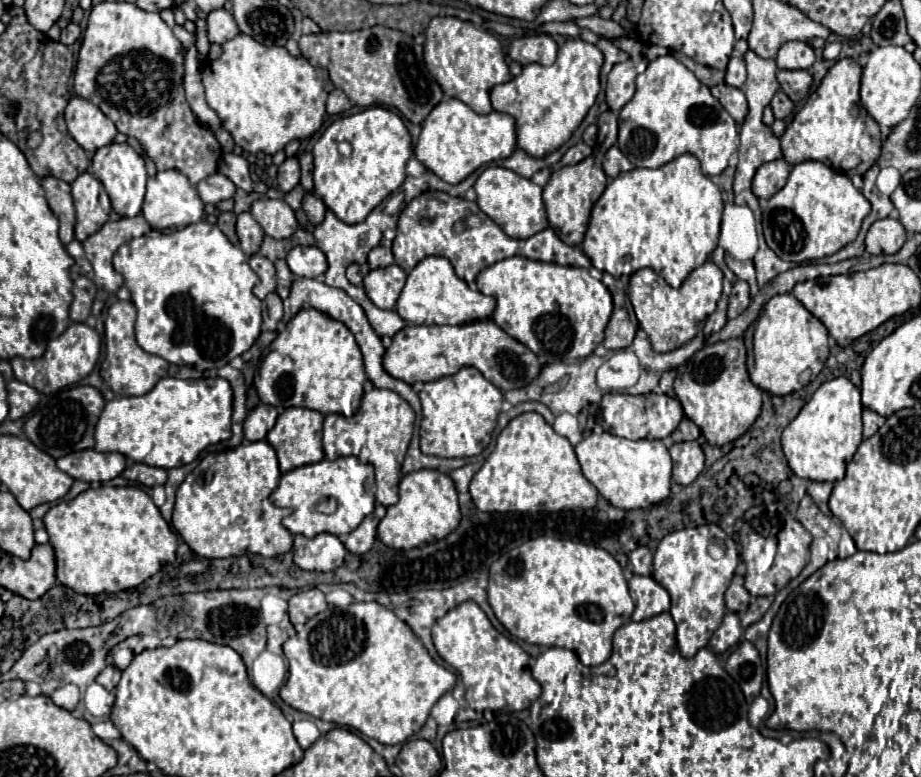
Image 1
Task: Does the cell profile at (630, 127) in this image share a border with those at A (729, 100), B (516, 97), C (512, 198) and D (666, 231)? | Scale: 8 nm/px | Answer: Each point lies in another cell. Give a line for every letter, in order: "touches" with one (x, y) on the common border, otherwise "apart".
A: touches (723, 107)
B: apart
C: apart
D: touches (678, 156)

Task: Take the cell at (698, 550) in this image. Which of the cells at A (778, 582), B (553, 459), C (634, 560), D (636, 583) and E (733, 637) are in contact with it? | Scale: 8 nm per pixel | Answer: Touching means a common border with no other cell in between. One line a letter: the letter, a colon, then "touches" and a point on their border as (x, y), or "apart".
A: touches (738, 549)
B: apart
C: touches (652, 563)
D: touches (665, 589)
E: touches (717, 628)

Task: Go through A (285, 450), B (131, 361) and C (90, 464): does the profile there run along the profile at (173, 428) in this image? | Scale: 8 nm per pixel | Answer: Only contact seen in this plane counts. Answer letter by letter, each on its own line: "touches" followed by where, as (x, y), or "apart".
A: apart
B: touches (145, 392)
C: touches (111, 451)

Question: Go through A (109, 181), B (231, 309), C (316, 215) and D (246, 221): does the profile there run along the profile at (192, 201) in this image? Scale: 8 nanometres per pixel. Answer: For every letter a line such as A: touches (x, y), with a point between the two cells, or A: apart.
A: touches (144, 195)
B: touches (190, 223)
C: apart
D: apart

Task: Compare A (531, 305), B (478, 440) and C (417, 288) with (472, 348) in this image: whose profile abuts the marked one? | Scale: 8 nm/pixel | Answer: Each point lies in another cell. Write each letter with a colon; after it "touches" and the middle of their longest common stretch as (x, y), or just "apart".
A: touches (517, 340)
B: touches (474, 368)
C: touches (448, 324)

